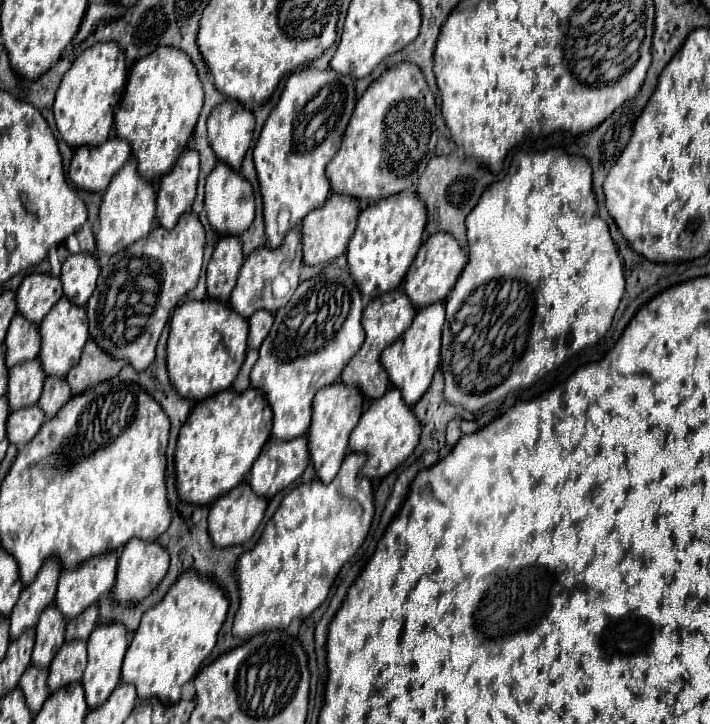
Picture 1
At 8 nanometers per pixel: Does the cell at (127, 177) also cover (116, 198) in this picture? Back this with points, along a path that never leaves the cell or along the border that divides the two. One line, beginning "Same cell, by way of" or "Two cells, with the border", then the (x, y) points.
Same cell, by way of (113, 196)

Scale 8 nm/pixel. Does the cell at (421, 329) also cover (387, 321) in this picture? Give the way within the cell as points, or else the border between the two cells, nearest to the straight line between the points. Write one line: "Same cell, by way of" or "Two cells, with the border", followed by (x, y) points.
Two cells, with the border (391, 385), (389, 376), (385, 371), (384, 365), (381, 363), (381, 354), (384, 349), (393, 345), (412, 325), (417, 310)

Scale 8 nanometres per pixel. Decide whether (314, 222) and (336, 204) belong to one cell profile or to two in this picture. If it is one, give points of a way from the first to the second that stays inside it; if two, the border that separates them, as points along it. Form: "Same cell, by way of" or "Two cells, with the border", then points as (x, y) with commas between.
Same cell, by way of (320, 226)

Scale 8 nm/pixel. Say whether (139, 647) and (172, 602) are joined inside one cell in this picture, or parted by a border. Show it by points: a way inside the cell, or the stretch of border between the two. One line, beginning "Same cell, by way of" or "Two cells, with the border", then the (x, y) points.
Same cell, by way of (162, 637)

